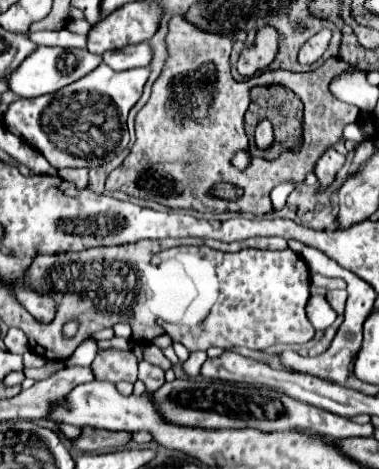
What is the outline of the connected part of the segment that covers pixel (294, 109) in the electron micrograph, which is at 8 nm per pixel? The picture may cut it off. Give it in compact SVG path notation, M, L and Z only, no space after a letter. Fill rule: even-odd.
M269 85L269 87L255 87L255 89L251 89L251 105L257 105L257 99L259 99L259 101L265 101L265 99L267 99L265 103L269 103L269 107L267 107L263 113L265 113L265 119L269 119L271 125L273 125L273 129L275 129L274 141L278 140L278 144L271 146L270 150L272 150L272 155L269 156L267 155L267 151L261 151L261 149L255 145L255 127L259 125L261 115L251 113L251 107L249 107L249 111L247 111L247 115L245 115L245 131L247 131L247 137L249 137L251 153L253 153L255 157L271 160L277 158L284 149L299 149L302 143L301 117L303 117L304 106L297 95L295 95L289 87L283 87L283 85ZM253 99L255 99L255 103L253 103ZM279 119L281 119L281 129L279 129Z

